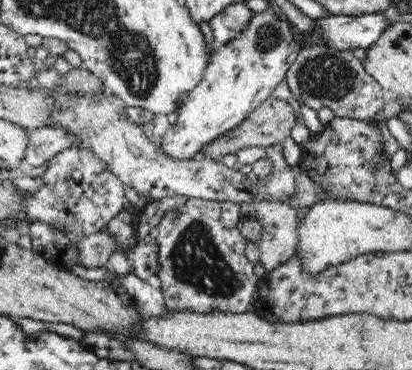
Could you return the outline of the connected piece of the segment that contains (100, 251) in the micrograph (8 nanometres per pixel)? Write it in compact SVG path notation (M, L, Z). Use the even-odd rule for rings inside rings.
M104 229L80 238L78 243L80 265L88 269L106 265L114 253L114 245L116 240L108 232L104 232Z

